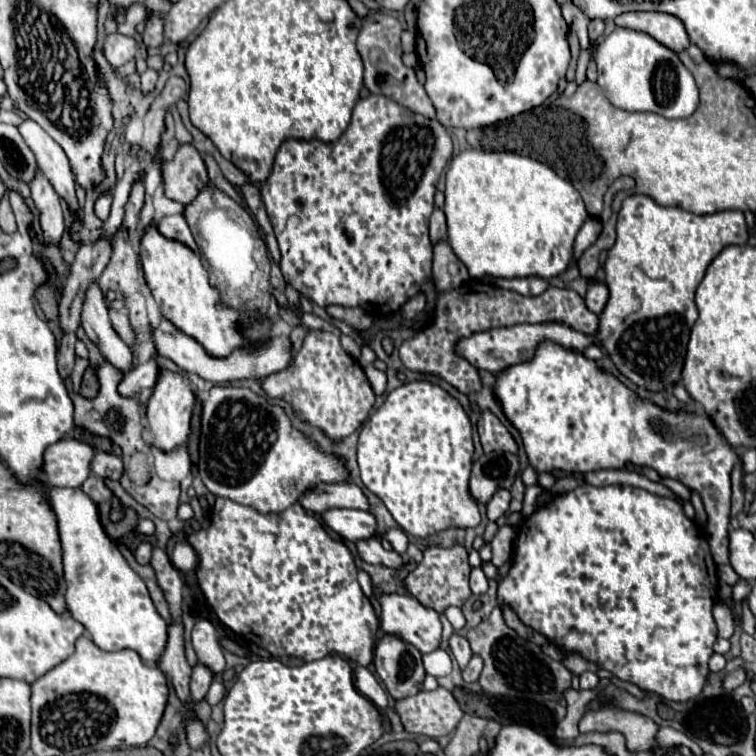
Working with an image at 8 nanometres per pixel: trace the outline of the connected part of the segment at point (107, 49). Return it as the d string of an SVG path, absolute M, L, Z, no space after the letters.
M111 33L105 37L105 45L103 45L103 55L109 61L109 65L113 69L125 65L127 61L131 61L137 53L137 43L131 37L119 35L119 33Z

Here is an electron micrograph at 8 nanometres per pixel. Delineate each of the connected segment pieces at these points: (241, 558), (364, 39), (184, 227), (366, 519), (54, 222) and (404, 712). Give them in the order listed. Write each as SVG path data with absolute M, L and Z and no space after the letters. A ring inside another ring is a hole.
M217 497L215 499L215 507L213 507L213 519L211 519L211 525L207 529L199 529L195 533L189 535L189 543L191 547L195 549L197 557L199 557L199 563L197 563L197 581L199 581L199 587L207 599L207 603L213 607L213 611L217 613L217 617L221 619L221 623L225 623L229 629L233 629L235 633L241 633L241 635L247 635L247 637L258 637L256 643L267 649L271 655L275 657L281 657L281 655L293 655L293 657L301 657L305 661L315 661L319 657L325 657L325 655L331 655L331 653L337 653L337 655L343 655L351 661L371 661L373 659L373 647L375 647L375 639L377 639L377 631L379 631L379 617L375 615L375 609L373 605L369 603L369 599L363 595L359 583L357 583L357 565L355 565L355 557L351 553L351 549L341 543L341 541L335 541L327 527L313 515L307 515L307 511L301 507L301 505L291 505L287 511L283 511L281 515L261 515L259 511L251 509L251 507L245 507L245 505L239 505L239 503L233 503L229 499L223 499L223 497Z
M369 9L367 17L361 17L361 29L357 37L357 51L365 65L365 87L373 95L385 95L391 97L395 103L411 109L413 113L425 115L429 119L435 119L435 109L431 105L431 99L427 97L423 85L417 81L415 71L411 67L405 67L401 63L401 23L387 13Z
M167 215L167 217L161 217L155 223L155 227L157 227L157 231L163 237L167 237L171 241L179 241L179 243L187 245L191 251L199 253L199 247L195 243L195 239L193 239L193 235L189 231L189 225L187 225L187 221L185 221L183 215Z
M329 509L323 515L327 527L347 541L369 539L377 533L377 521L369 511L359 509Z
M37 169L35 177L31 179L31 197L41 211L41 227L45 233L45 241L49 247L55 247L61 235L65 233L65 219L61 209L61 197L55 193L53 185L47 177Z
M437 687L435 691L419 691L413 697L395 703L403 729L411 735L427 735L431 739L449 735L463 717L453 693Z

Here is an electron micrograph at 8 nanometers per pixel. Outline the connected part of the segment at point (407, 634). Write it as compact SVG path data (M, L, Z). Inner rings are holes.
M381 595L381 629L417 647L423 655L439 647L443 633L441 615L435 609L401 595Z

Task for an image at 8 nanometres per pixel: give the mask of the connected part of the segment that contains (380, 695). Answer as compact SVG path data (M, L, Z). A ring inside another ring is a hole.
M357 667L355 669L355 687L367 699L371 699L379 709L387 707L387 693L383 691L383 687L379 685L379 681L373 677L373 673L367 667Z

